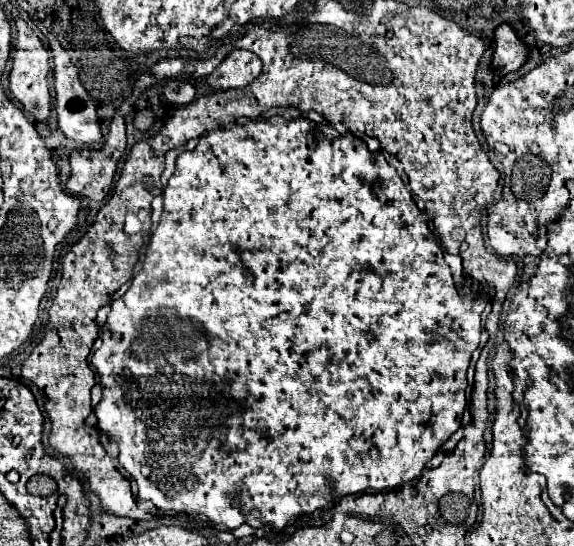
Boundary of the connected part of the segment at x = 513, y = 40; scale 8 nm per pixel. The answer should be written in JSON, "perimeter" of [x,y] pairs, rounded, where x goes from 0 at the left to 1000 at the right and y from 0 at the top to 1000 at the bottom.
{"perimeter":[[[869,46],[862,53],[862,97],[859,97],[859,126],[869,137],[883,137],[901,130],[918,108],[918,86],[904,75],[897,57],[887,46]]]}

